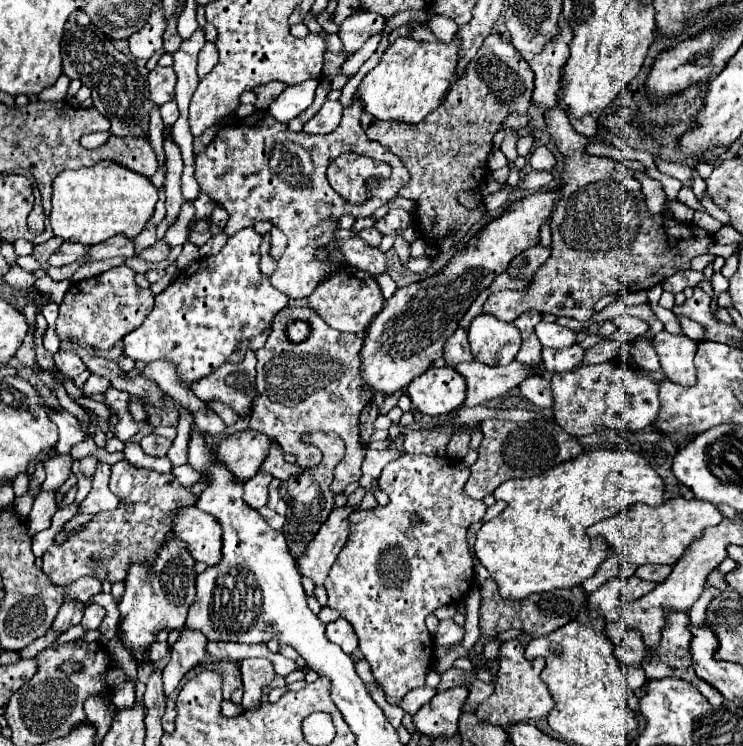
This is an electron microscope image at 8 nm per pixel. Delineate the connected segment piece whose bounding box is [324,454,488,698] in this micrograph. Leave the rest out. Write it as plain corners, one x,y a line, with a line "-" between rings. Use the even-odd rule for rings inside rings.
404,454
400,456
398,460
390,462
386,468
383,469
378,482
380,488
384,491
390,502
386,506
376,506
376,508
370,508
370,510
354,510
350,516
348,516
348,522
350,522
350,536
348,536
348,542
346,546
342,548
342,552
338,554
336,558
336,564
330,568
330,574
328,574
328,580
324,582
326,586
326,592
328,592
328,606
330,608
336,608
340,612
342,618
346,618
356,636
358,636
358,642
360,642
360,652
364,654
364,658
368,660
368,664
372,666
372,672
374,672
374,678
382,684
386,696
396,696
396,698
402,698
406,696
410,690
418,688
418,686
424,686
424,680
426,680
426,674
430,672
432,668
432,662
434,662
434,640
424,624
426,616
432,614
436,608
444,606
444,604
456,604
460,602
466,592
470,590
470,586
474,584
474,564
472,564
472,556
468,554
468,542
466,542
466,532
468,532
468,526
474,524
474,522
480,522
486,514
486,504
482,500
468,500
464,496
464,482
468,480
468,466
462,462
462,460
454,460
454,458
434,458
434,456
424,456
424,454
-
416,514
422,522
418,526
412,526
410,524
410,516

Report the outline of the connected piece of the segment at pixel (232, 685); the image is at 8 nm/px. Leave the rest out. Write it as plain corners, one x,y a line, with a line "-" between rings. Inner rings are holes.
212,662
206,664
206,668
212,668
214,672
222,672
222,680
224,680
224,698
228,700
230,694
242,684
242,674
240,668
234,662

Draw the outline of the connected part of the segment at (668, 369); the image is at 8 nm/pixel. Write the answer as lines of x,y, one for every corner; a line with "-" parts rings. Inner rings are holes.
666,330
658,332
652,340
656,354
660,356
660,366
672,382
682,386
692,386
696,382
694,354
698,342
684,334
670,334

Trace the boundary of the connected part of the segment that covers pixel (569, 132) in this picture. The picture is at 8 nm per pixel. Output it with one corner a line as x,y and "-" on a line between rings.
556,108
546,124
554,144
566,158
560,186
562,196
550,218
552,254
528,288
490,294
482,306
484,314
514,322
522,312
536,310
584,322
592,318
594,304
602,296
648,290
674,272
688,270
688,262
704,254
714,242
706,230
694,224
678,224
668,216
650,216
644,206
640,182
622,162
586,154
582,150
586,138
572,128
562,108

